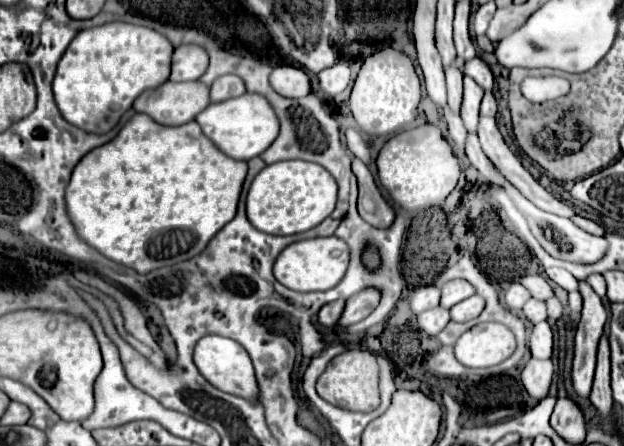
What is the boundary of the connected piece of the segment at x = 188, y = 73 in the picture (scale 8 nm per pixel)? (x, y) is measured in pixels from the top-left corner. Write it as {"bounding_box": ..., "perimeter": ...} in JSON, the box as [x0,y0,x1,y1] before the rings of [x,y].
{"bounding_box":[172,44,208,82],"perimeter":[[[194,44],[178,46],[172,54],[172,74],[174,82],[192,82],[198,80],[208,68],[208,54]]]}

